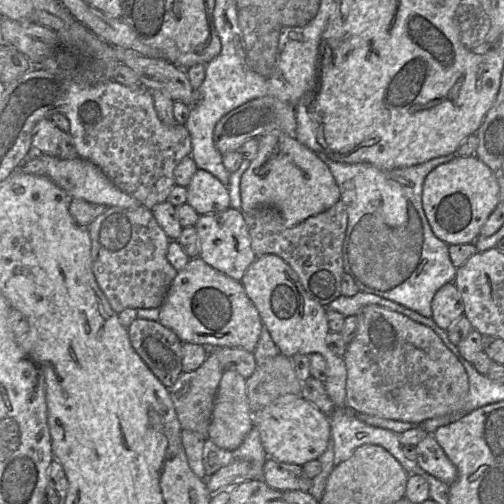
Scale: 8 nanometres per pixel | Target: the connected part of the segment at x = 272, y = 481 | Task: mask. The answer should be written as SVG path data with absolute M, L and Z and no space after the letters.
M269 457L263 466L263 479L270 488L279 491L309 492L312 486L312 479L305 474L302 466L282 463Z

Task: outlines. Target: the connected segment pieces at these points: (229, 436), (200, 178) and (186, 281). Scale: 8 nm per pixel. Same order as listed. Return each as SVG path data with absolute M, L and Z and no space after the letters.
M234 370L224 371L214 401L209 438L219 448L235 450L253 427L246 379Z
M198 169L187 186L186 203L199 216L224 211L230 207L228 188L211 173Z
M199 257L190 258L186 266L177 271L159 310L158 321L171 329L183 343L201 344L208 348L241 348L254 352L262 332L258 310L248 298L242 283L215 270Z

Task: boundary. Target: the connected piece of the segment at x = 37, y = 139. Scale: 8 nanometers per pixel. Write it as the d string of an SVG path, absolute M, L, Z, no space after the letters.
M50 119L40 120L33 129L32 153L43 153L59 159L78 157L69 133L61 131Z

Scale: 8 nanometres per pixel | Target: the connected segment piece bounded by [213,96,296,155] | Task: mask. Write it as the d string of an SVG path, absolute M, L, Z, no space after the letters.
M271 96L252 99L226 114L216 124L213 140L215 147L224 155L238 149L249 139L279 130L292 137L296 132L295 106Z

